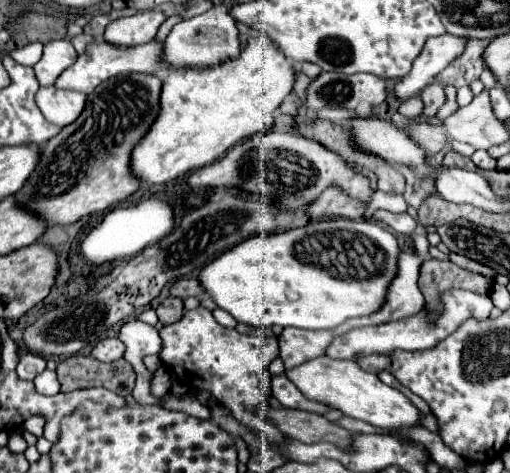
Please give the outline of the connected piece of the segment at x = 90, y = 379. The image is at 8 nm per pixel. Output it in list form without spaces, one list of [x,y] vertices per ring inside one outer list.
[[[73,355],[65,361],[59,361],[57,375],[61,391],[105,387],[127,397],[135,387],[135,371],[125,359],[117,359],[115,363],[101,363],[95,357]]]

